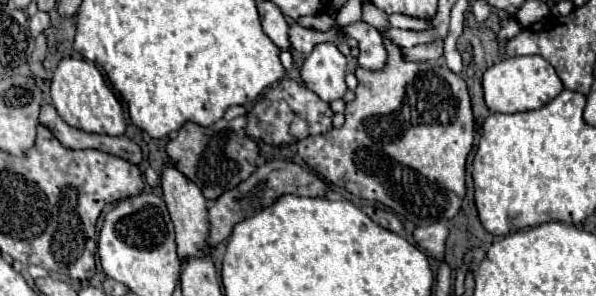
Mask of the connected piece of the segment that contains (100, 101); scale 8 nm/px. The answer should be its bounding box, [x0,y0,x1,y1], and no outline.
[52,57,126,135]

